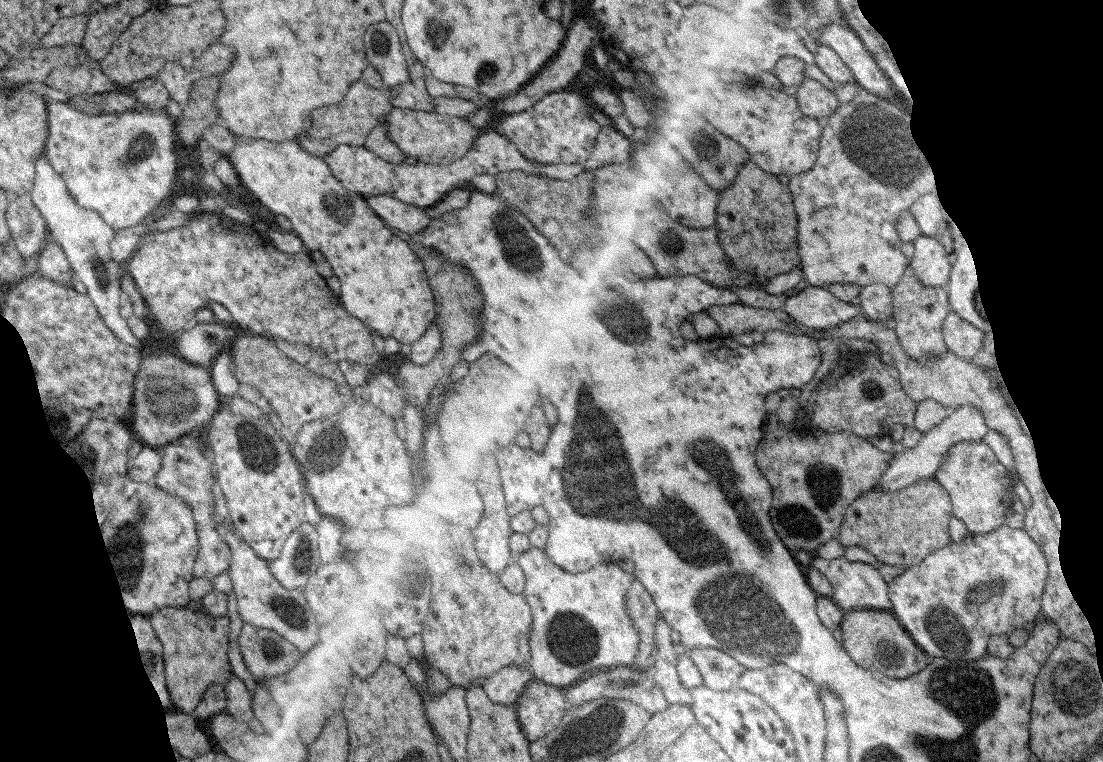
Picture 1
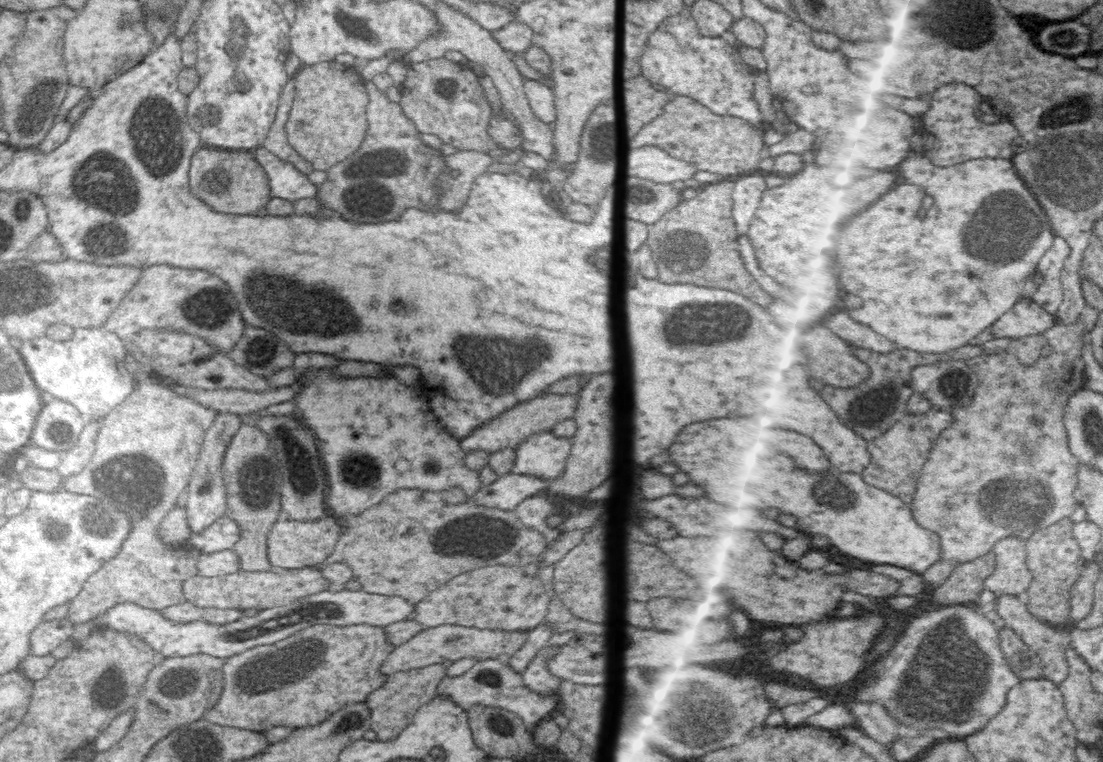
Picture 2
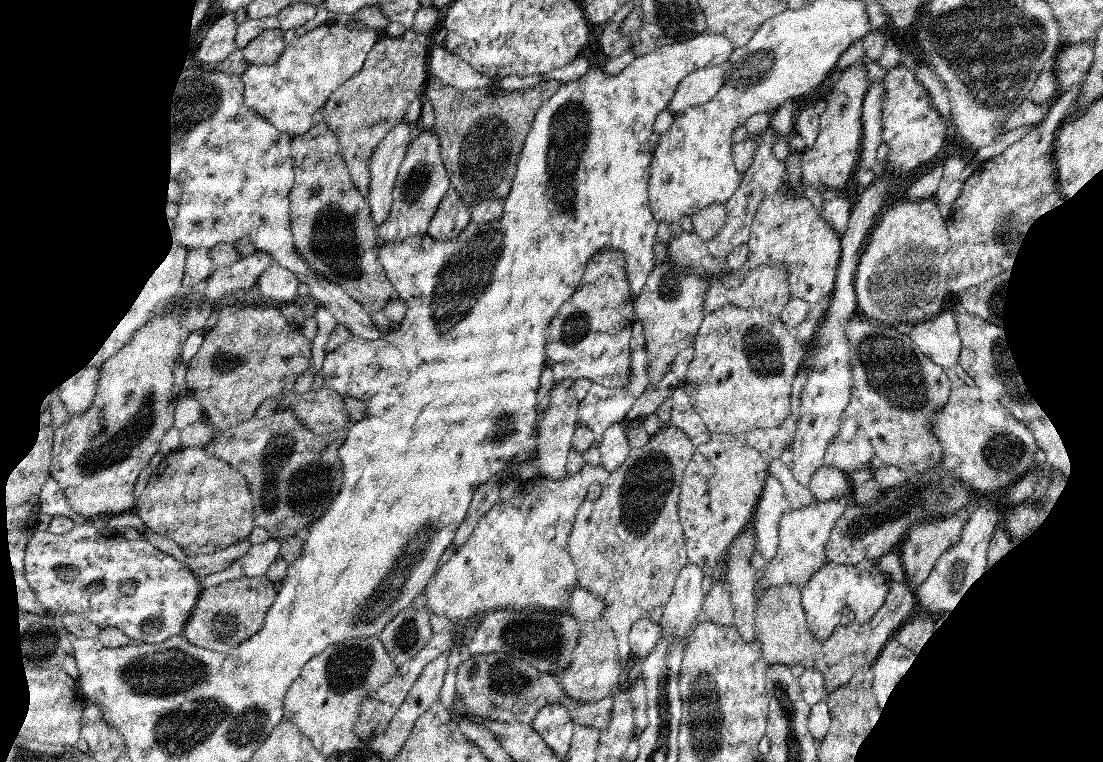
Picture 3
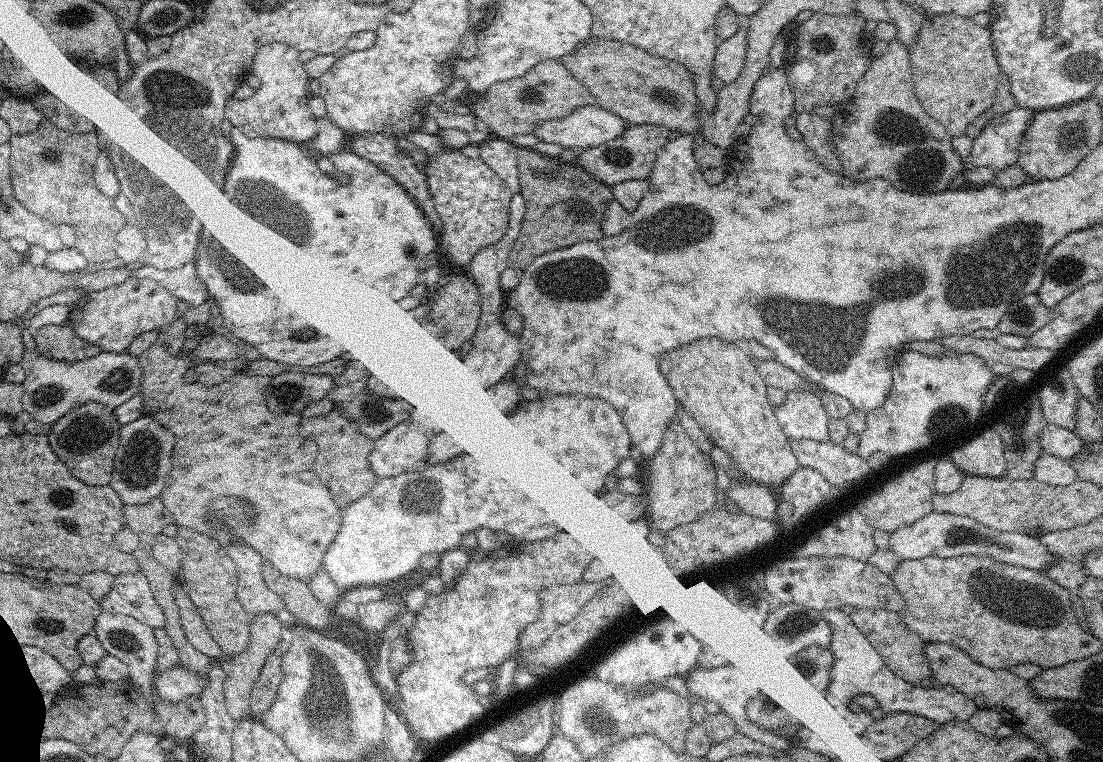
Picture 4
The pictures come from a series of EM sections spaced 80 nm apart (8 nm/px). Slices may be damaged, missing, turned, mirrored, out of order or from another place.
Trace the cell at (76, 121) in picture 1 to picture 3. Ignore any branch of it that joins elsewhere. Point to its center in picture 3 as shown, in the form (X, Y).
(991, 44)

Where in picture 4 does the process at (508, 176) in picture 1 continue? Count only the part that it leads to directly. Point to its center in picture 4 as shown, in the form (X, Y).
(548, 183)

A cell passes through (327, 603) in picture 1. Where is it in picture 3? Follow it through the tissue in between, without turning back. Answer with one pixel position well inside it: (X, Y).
(740, 578)

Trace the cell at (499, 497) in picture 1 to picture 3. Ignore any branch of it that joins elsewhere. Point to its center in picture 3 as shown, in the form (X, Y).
(614, 450)

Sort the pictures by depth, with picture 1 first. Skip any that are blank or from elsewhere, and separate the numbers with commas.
1, 4, 2, 3

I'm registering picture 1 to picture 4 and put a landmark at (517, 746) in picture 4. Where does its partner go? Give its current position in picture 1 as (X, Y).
(137, 414)

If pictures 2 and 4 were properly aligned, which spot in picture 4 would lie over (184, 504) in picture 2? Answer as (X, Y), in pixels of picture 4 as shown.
(1086, 408)

